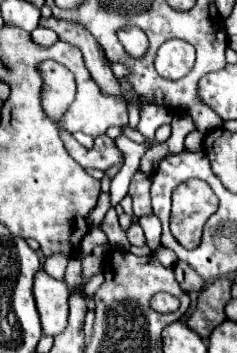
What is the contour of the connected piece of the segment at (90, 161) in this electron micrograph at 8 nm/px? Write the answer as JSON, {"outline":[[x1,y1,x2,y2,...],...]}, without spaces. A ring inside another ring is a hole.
{"outline":[[62,132,64,146,68,154,82,166,82,168,98,168,98,170,108,170,112,166,120,166,124,162,122,152,118,150,116,142,102,134,94,141,94,148,85,148,76,142,76,138,70,132]]}

